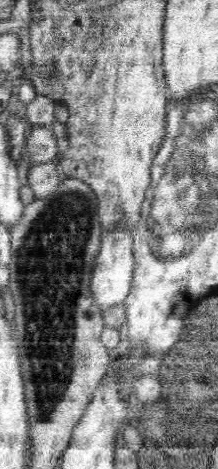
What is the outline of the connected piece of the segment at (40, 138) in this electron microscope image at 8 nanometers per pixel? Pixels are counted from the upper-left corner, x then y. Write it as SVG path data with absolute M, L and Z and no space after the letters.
M30 127L24 145L28 150L31 166L57 160L60 152L56 145L55 134L46 127Z

